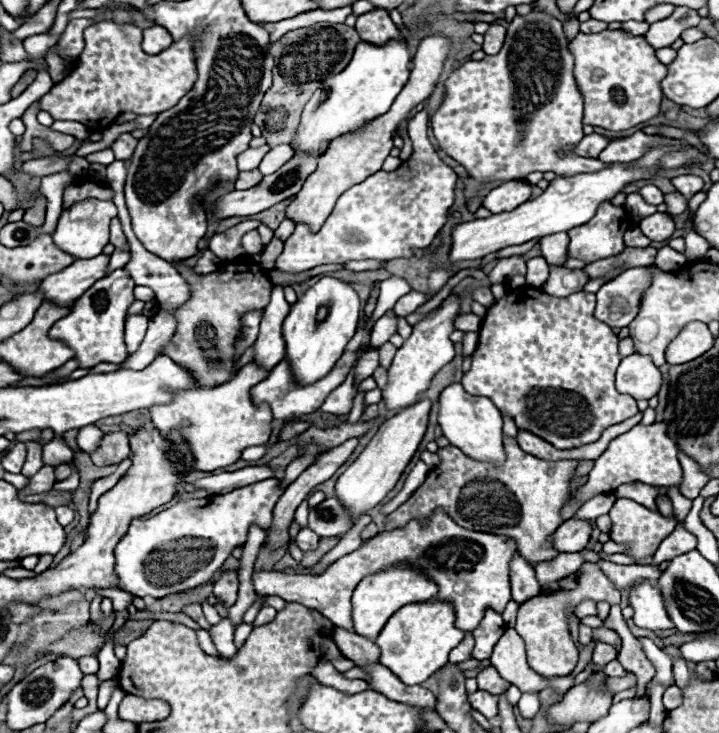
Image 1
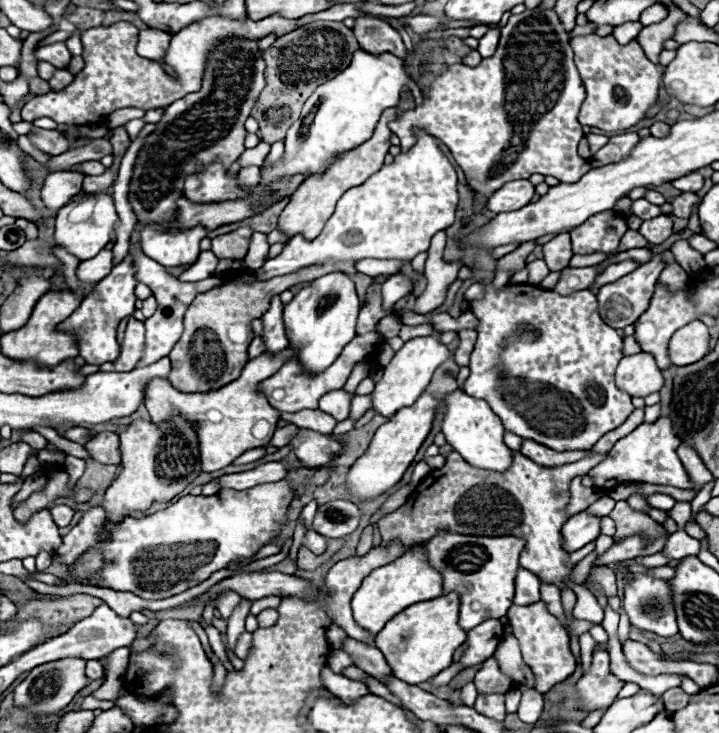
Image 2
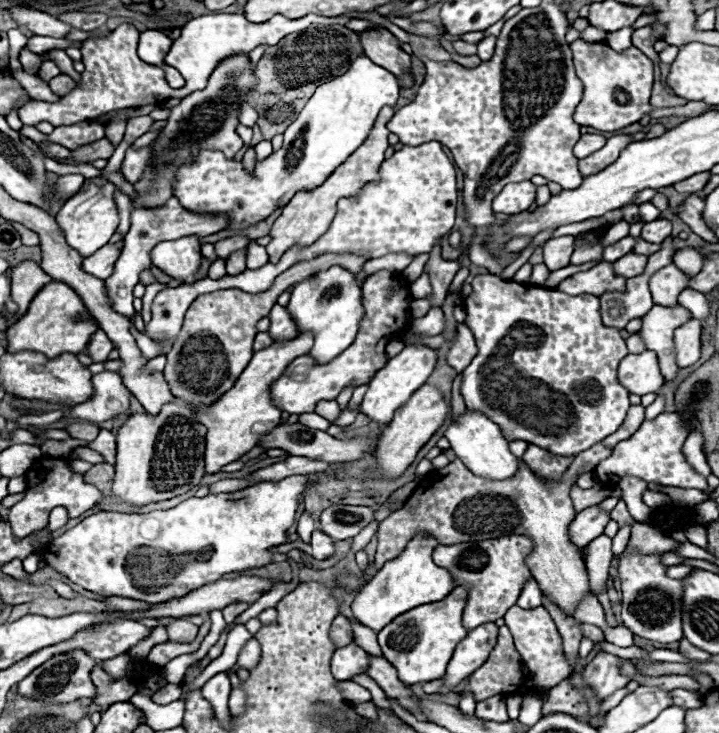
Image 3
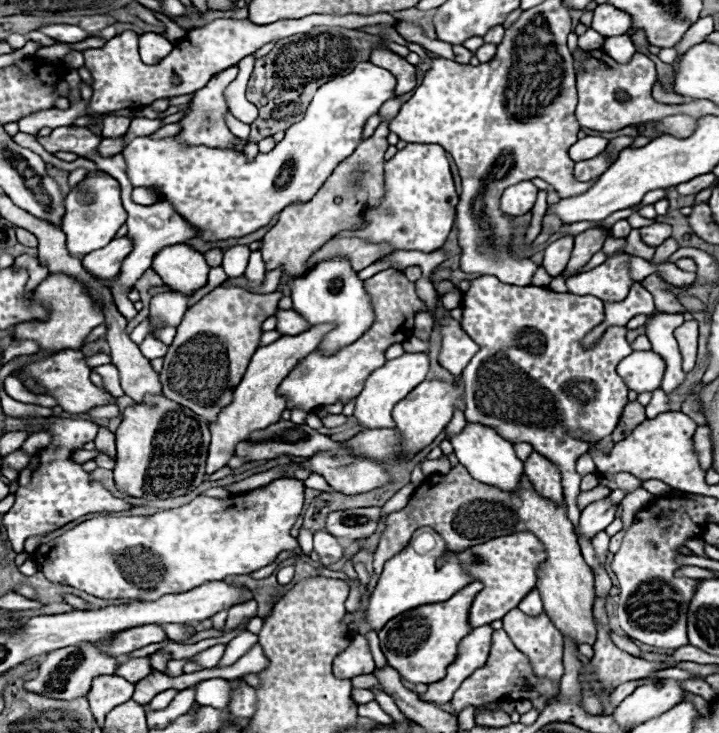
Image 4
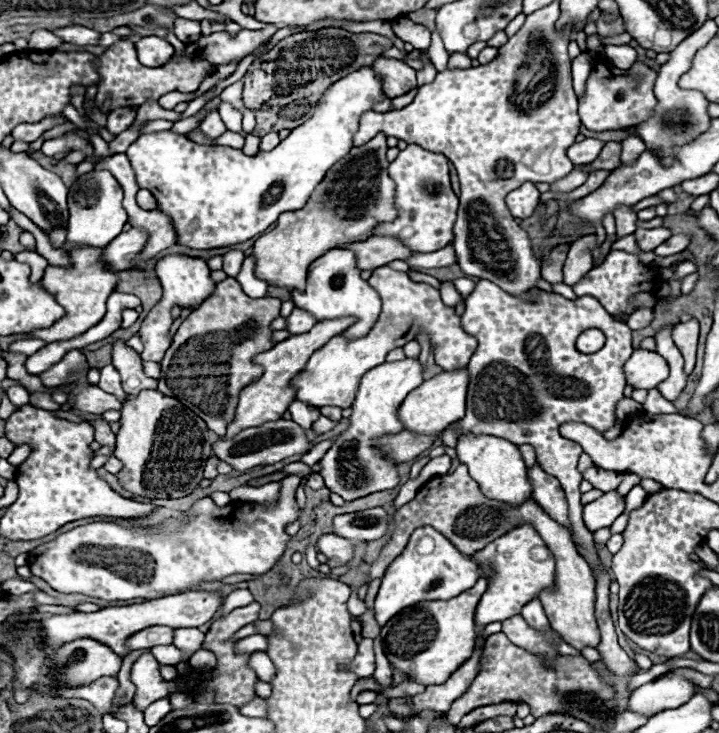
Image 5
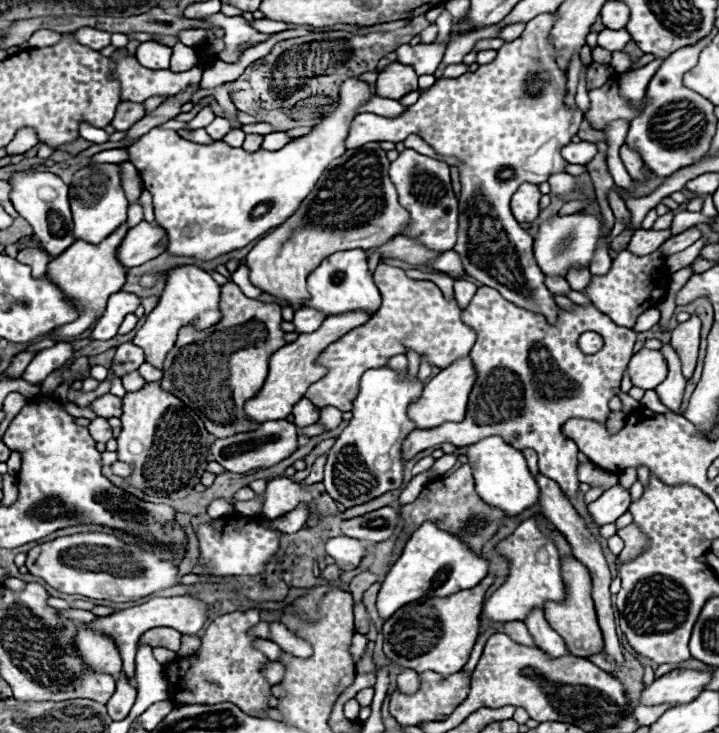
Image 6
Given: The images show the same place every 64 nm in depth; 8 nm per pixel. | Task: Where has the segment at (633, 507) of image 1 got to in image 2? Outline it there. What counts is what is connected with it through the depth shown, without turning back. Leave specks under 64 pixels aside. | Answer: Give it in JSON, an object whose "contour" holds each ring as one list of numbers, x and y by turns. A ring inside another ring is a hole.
{"contour":[[626,500,616,502,614,510,610,512,610,518,616,522,614,538,628,538,636,532,642,532,648,538,658,538,658,536,666,534,666,530,660,524,656,524,650,516,634,512]]}

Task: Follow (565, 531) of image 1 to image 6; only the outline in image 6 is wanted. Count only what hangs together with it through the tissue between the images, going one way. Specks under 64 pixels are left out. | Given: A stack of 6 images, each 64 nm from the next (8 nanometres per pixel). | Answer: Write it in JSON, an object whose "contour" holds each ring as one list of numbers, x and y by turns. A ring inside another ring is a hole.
{"contour":[[616,484,608,488,598,500,590,502,588,512,598,526,604,526,616,522,624,512,628,512,628,506,630,506,630,490]]}

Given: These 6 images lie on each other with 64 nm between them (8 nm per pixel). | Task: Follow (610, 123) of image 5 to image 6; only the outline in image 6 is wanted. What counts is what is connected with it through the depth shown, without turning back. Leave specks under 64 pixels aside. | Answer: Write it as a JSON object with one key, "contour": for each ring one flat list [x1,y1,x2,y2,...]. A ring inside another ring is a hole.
{"contour":[[614,76,602,88,596,88,590,92,590,110,588,114,584,114,584,118,590,122,590,126,602,128,612,120,620,120,620,118,634,120,644,106,646,106,646,98,638,110,632,110,630,104,624,98,620,98,618,80]]}

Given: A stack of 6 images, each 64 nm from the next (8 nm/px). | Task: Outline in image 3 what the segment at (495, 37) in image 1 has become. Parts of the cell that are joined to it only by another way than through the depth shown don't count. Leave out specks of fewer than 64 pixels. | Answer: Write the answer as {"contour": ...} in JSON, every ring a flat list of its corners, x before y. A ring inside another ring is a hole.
{"contour":[[484,38,478,44,478,58,480,60,490,60,494,54,494,46,496,46,496,38]]}

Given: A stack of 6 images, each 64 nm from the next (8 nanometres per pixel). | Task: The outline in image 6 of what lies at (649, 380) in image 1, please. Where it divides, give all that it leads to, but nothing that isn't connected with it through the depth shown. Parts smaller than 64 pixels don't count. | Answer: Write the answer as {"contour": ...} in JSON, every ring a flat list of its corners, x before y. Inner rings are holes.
{"contour":[[642,348,632,356,628,364,628,374,632,378,632,384,644,390,654,390,660,382,664,382,666,372,668,372,666,358,660,354,660,350]]}

